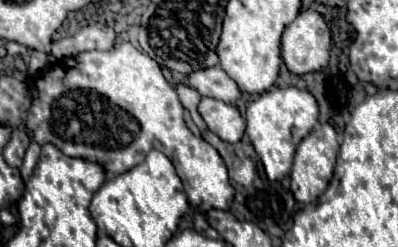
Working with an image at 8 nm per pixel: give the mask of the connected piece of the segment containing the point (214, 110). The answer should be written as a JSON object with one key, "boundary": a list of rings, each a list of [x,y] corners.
{"boundary":[[[203,97],[199,105],[199,113],[207,127],[217,133],[221,141],[227,143],[239,143],[245,135],[245,121],[235,105],[227,105],[223,101]]]}

